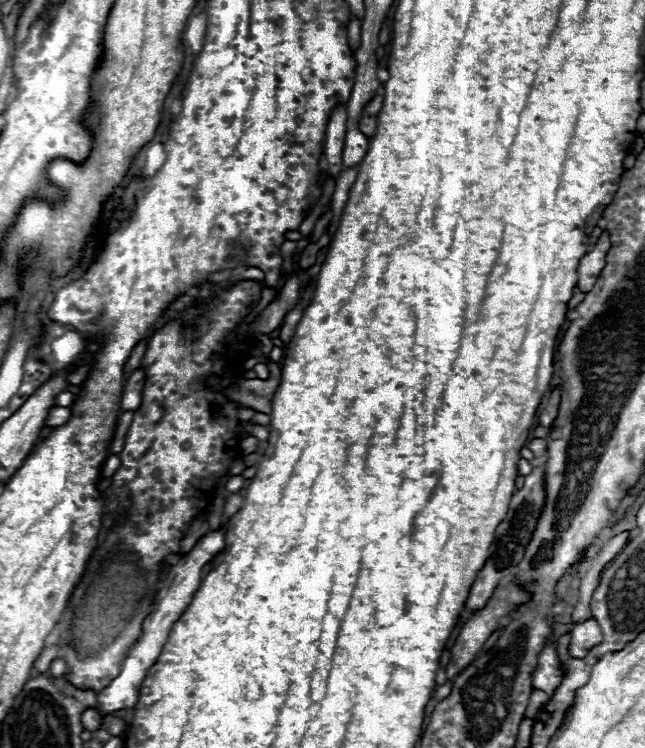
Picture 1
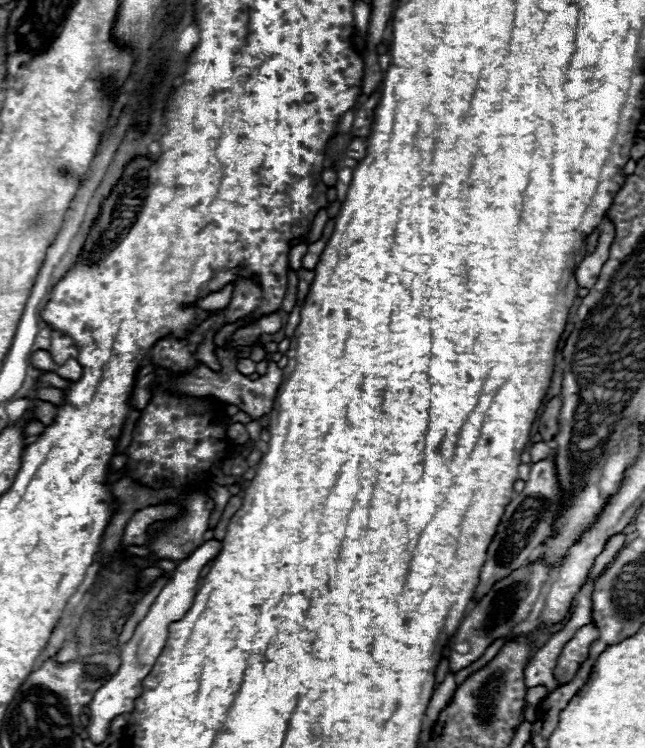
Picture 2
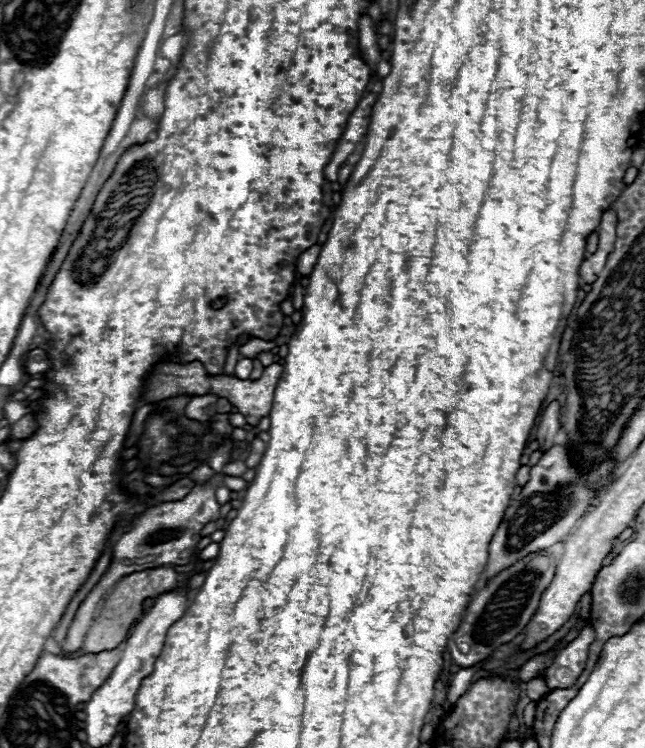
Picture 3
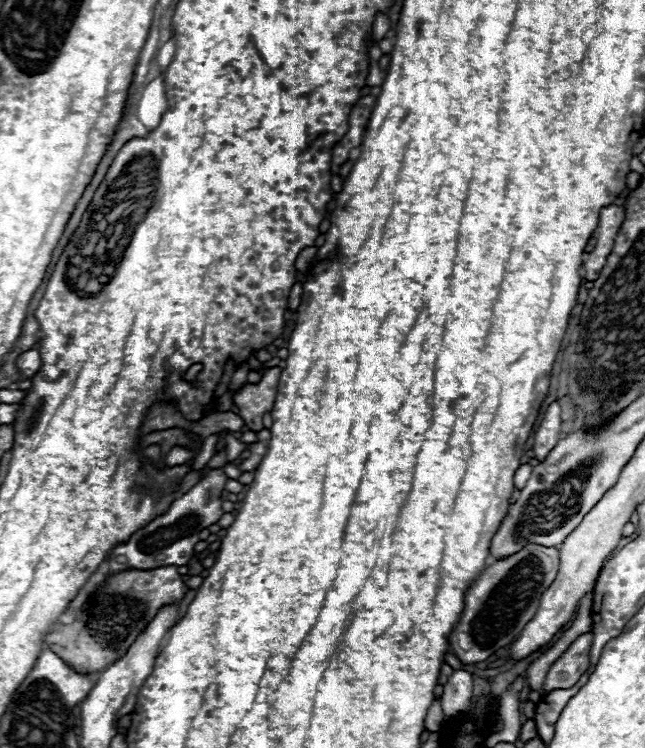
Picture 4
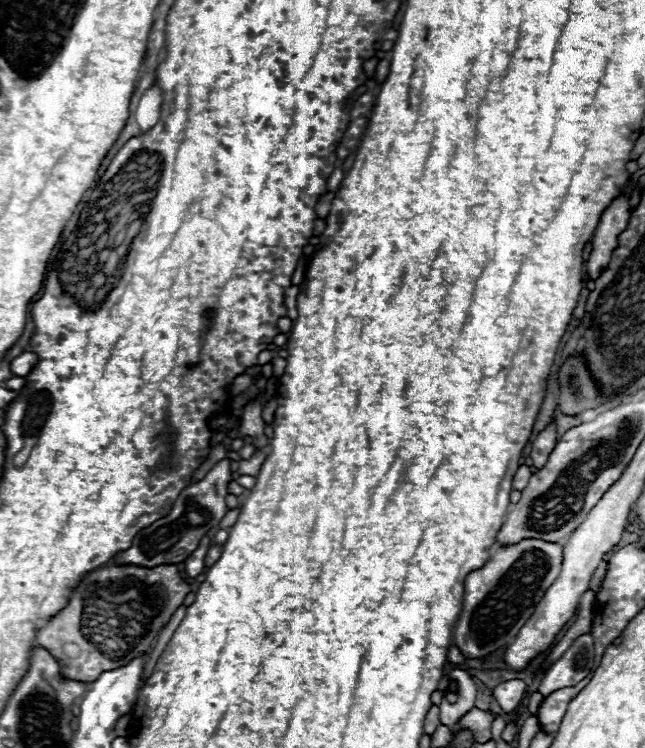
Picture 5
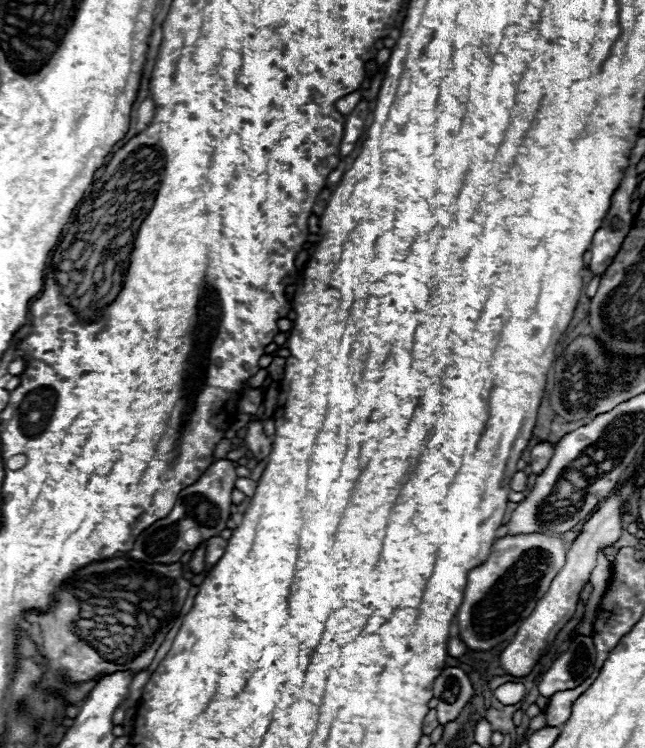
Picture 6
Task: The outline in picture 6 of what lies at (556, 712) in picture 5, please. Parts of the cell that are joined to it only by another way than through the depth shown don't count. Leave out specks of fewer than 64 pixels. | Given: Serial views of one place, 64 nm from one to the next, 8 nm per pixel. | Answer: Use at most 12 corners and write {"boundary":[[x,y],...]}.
{"boundary":[[592,682],[550,698],[544,710],[548,726],[562,726],[572,704]]}

